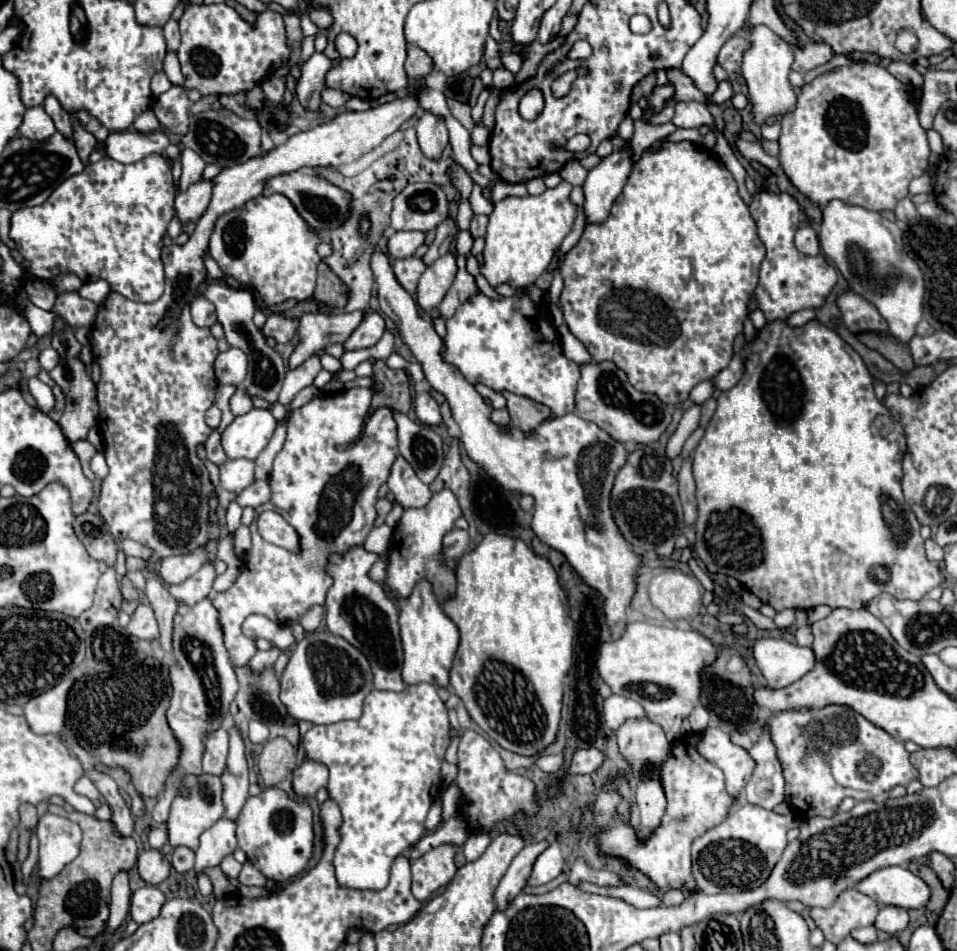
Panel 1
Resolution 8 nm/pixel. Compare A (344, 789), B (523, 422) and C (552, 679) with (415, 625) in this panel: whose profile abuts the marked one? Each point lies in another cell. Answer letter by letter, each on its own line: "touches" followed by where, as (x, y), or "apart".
A: touches (425, 682)
B: apart
C: touches (458, 642)

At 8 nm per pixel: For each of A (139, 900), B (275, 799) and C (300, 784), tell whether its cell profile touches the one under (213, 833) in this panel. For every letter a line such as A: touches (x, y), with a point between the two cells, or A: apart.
A: apart
B: touches (236, 836)
C: apart

